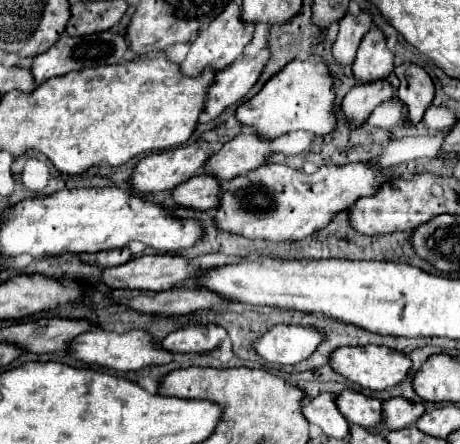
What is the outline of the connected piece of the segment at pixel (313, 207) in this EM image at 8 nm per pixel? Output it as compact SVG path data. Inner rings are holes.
M263 164L263 168L221 182L221 204L213 224L221 232L251 240L297 242L325 228L337 212L353 206L361 196L375 194L379 172L381 168L371 168L369 164L321 166L315 174L303 174L283 164Z

